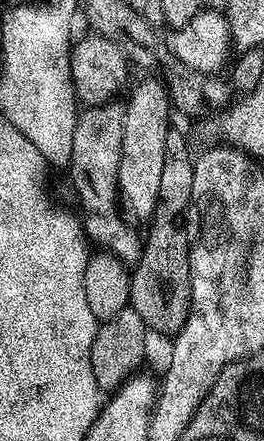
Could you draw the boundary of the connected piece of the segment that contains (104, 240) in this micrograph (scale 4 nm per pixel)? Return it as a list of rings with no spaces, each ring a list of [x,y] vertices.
[[[105,103],[83,108],[78,115],[76,131],[72,131],[72,159],[68,176],[74,180],[74,189],[78,192],[78,199],[82,203],[84,216],[84,232],[91,242],[98,242],[107,252],[113,253],[119,260],[133,267],[138,264],[144,244],[140,233],[137,233],[128,222],[122,218],[123,210],[120,208],[120,194],[118,192],[118,172],[120,171],[120,147],[124,127],[122,126],[123,106]]]

